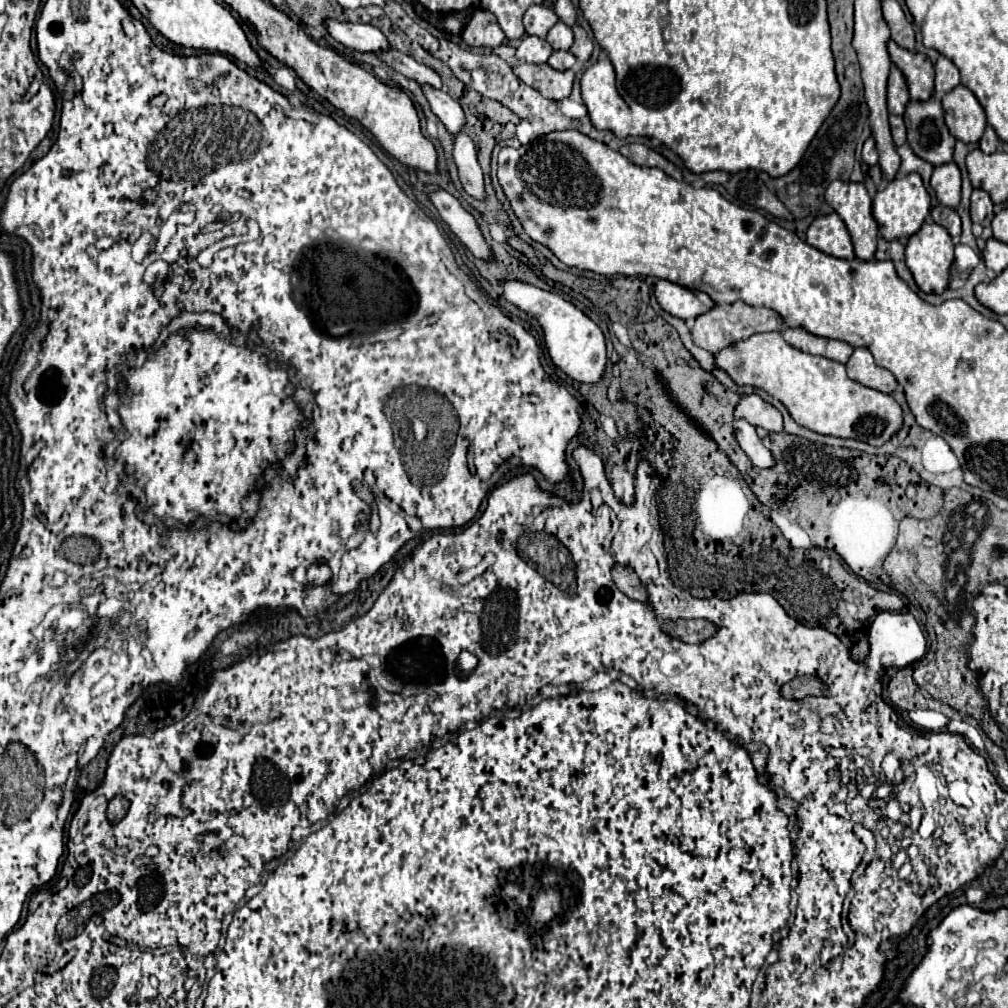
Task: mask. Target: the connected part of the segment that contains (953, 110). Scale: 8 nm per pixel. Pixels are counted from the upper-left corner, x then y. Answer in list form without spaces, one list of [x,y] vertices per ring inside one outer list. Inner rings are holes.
[[[958,85],[942,97],[942,109],[950,133],[962,143],[978,143],[986,129],[986,113],[976,95]]]

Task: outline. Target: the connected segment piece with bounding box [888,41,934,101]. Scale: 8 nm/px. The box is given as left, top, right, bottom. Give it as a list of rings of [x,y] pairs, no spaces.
[[[894,41],[888,43],[890,59],[898,65],[898,69],[904,73],[910,99],[912,101],[928,101],[934,93],[934,65],[924,53],[910,53],[902,47],[898,47]]]

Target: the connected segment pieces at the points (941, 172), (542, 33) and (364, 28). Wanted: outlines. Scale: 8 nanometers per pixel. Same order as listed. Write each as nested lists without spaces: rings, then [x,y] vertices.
[[[954,161],[934,169],[930,187],[936,191],[936,199],[942,205],[946,205],[950,209],[958,209],[958,205],[960,205],[960,171]]]
[[[532,5],[524,15],[526,33],[536,35],[540,39],[544,39],[548,35],[548,31],[554,27],[554,23],[558,23],[556,13],[544,5]]]
[[[324,19],[326,31],[344,47],[356,49],[356,51],[380,51],[388,49],[388,41],[382,35],[380,29],[366,23],[342,23],[336,19]]]

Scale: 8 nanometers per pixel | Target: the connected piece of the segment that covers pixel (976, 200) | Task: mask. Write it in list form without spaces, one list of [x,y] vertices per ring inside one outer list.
[[[974,189],[970,201],[972,201],[970,203],[970,219],[972,219],[972,223],[982,223],[986,219],[986,215],[990,215],[992,209],[994,209],[990,195],[986,191],[982,191],[982,189]]]

